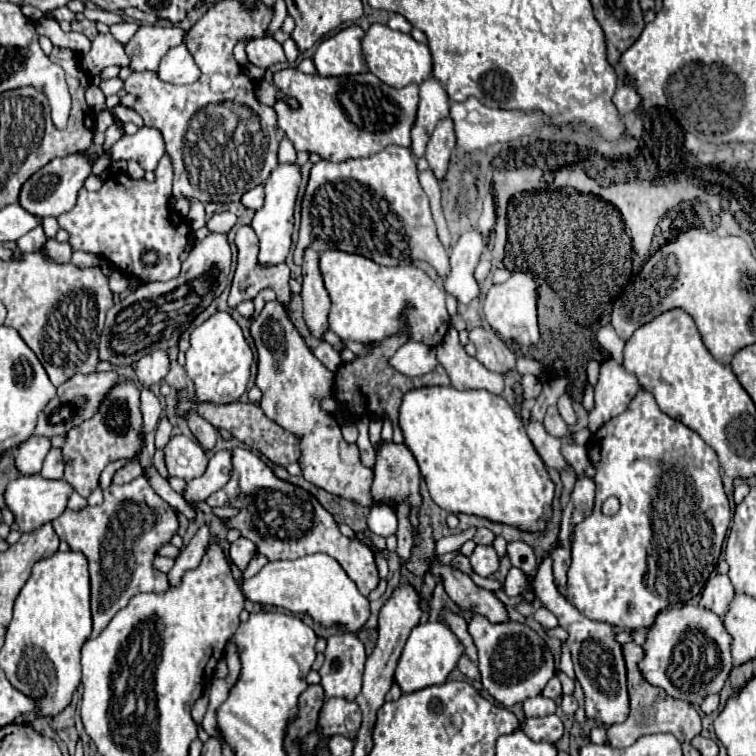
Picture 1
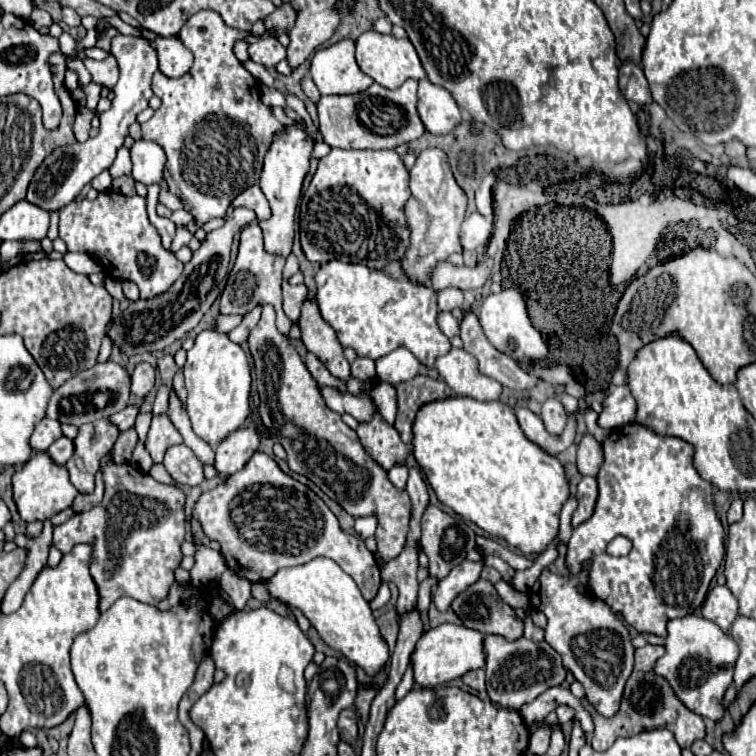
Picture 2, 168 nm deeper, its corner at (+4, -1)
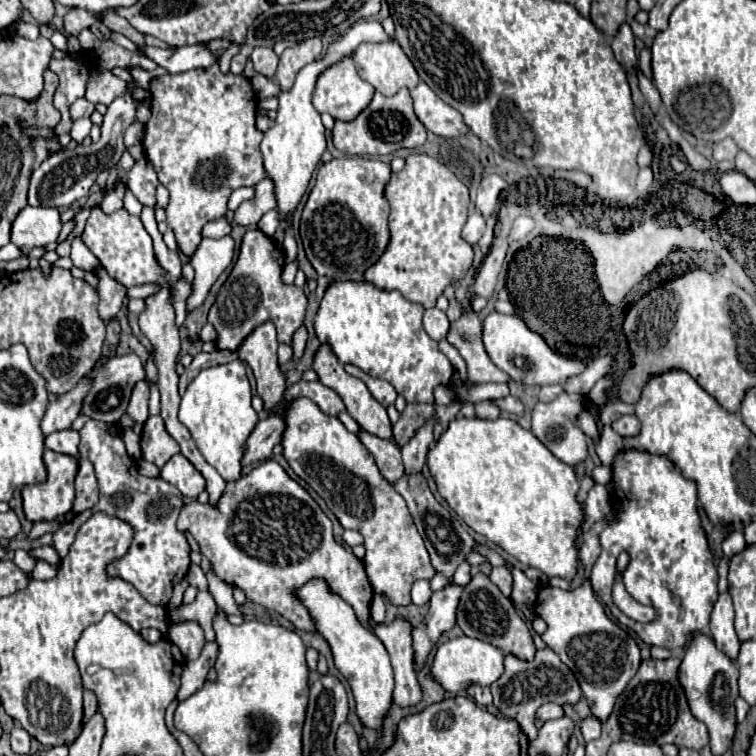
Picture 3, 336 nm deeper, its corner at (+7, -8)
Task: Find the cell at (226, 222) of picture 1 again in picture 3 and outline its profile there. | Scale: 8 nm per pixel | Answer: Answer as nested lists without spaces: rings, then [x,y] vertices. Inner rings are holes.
[[[221,218],[221,220],[215,220],[215,222],[209,222],[205,228],[203,228],[203,236],[205,238],[223,238],[231,232],[231,224]]]

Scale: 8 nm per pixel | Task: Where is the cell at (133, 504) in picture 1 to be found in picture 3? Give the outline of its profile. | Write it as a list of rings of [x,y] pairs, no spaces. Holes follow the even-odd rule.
[[[87,420],[83,426],[81,434],[81,446],[79,452],[87,452],[87,458],[95,466],[97,482],[99,482],[99,502],[77,514],[71,522],[65,522],[59,532],[53,534],[53,548],[61,556],[61,548],[71,548],[77,530],[95,514],[95,512],[107,512],[113,516],[119,516],[119,520],[127,520],[131,524],[135,536],[131,540],[131,548],[125,556],[119,560],[113,560],[107,566],[109,576],[119,576],[121,580],[133,584],[137,592],[149,602],[149,604],[159,604],[167,606],[171,600],[171,590],[173,590],[173,578],[175,584],[185,578],[187,568],[191,564],[189,560],[189,544],[183,532],[177,530],[175,522],[183,506],[183,494],[167,484],[163,478],[145,478],[137,474],[135,462],[127,456],[123,440],[119,436],[111,436],[107,432],[109,424],[97,422],[97,420]]]

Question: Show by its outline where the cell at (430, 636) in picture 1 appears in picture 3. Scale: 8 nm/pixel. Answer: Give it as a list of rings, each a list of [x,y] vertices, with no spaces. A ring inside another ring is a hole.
[[[459,636],[459,638],[443,642],[437,648],[437,654],[429,668],[429,676],[447,692],[453,692],[453,694],[457,694],[459,690],[467,690],[471,684],[489,686],[501,674],[503,674],[503,652],[483,640],[469,638],[469,636]]]

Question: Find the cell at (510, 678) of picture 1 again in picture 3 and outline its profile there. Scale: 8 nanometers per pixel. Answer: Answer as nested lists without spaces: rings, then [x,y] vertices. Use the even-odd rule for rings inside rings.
[[[549,648],[537,650],[533,660],[519,660],[517,656],[505,654],[503,664],[505,664],[503,676],[499,676],[495,684],[491,684],[493,704],[503,716],[517,720],[521,730],[529,736],[529,740],[535,740],[535,712],[541,704],[547,704],[547,702],[575,704],[581,698],[581,688],[573,672]]]

